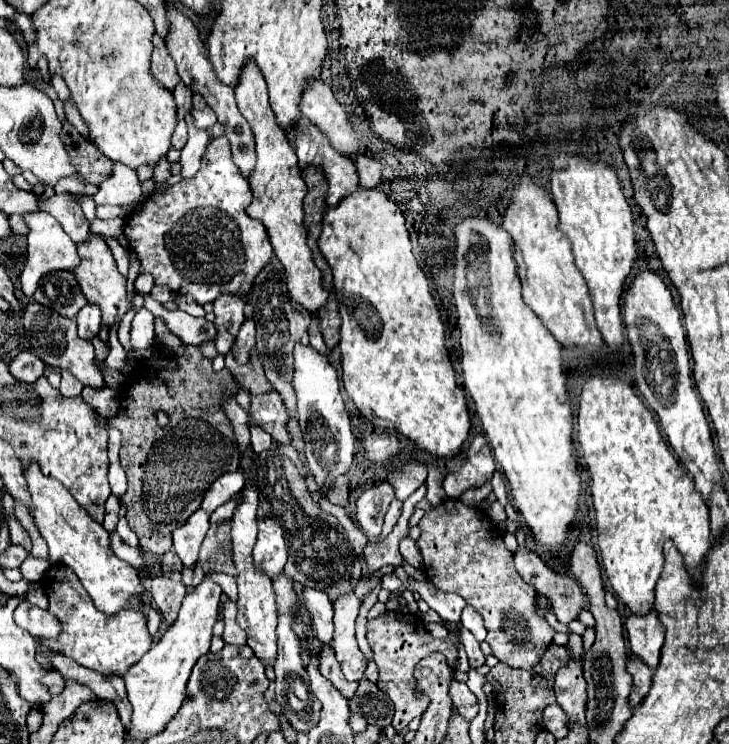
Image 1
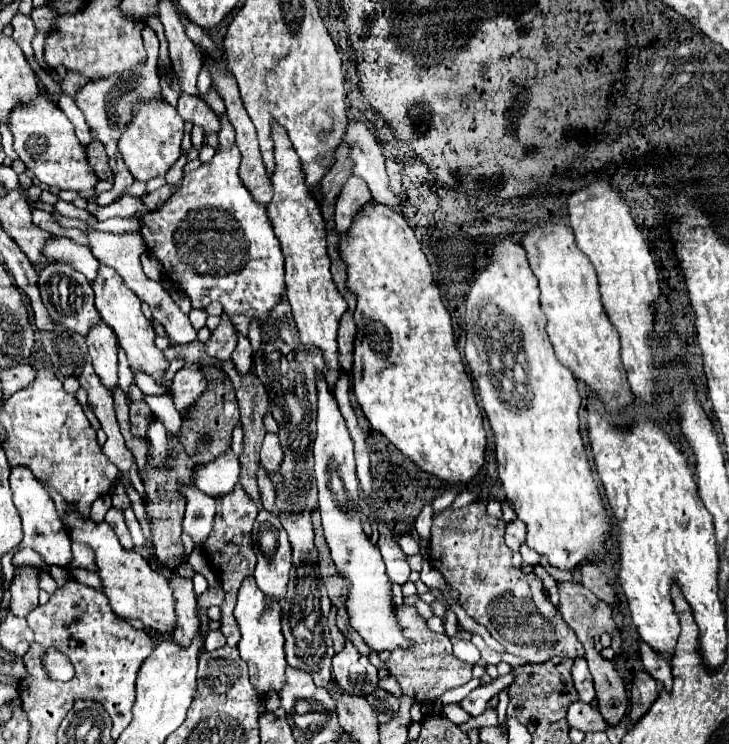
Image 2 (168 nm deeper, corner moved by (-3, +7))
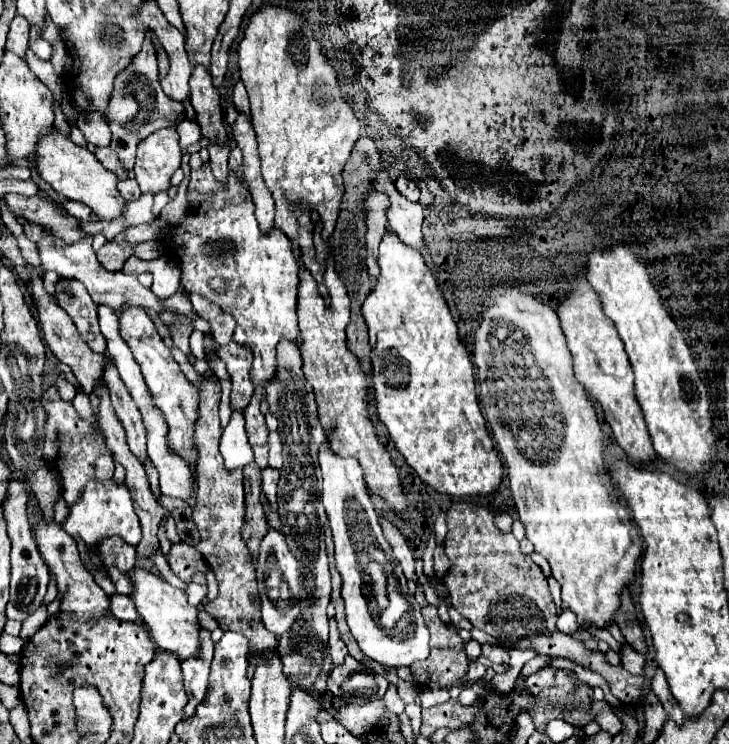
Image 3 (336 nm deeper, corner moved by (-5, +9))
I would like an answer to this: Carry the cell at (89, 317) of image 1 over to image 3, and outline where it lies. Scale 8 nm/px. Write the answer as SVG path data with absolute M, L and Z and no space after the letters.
M110 360L106 364L104 370L104 380L108 384L110 390L110 398L112 398L112 406L126 430L128 436L128 446L132 450L132 454L136 454L136 458L144 464L148 454L146 454L146 430L144 430L144 422L140 418L140 410L136 410L136 404L132 402L132 396L128 394L122 378L118 376L118 370L114 366L114 362Z

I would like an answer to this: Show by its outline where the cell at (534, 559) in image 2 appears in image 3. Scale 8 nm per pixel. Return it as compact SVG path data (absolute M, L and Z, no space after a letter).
M586 628L586 630L596 639L596 640L604 640L609 648L620 653L622 649L622 645L617 642L611 633L606 629L595 629L595 628Z

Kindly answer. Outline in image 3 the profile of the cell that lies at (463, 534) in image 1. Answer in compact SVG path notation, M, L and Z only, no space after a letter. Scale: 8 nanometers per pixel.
M455 502L447 512L448 534L446 554L452 562L444 578L444 586L452 598L452 606L472 622L474 628L484 630L500 642L508 642L520 650L536 650L538 654L562 656L602 674L610 690L622 702L634 706L644 698L646 680L628 674L622 666L608 664L600 652L586 650L582 642L556 628L556 606L548 590L548 582L528 556L522 554L514 534L502 534L494 524L494 514L473 502Z

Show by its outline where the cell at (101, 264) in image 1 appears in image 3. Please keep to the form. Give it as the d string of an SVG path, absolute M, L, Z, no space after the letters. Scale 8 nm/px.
M130 308L120 312L120 334L124 342L130 346L138 366L142 368L146 386L152 394L152 400L156 402L156 408L164 414L166 426L168 426L168 442L172 442L172 450L188 462L190 470L196 468L196 442L192 442L194 424L196 424L196 406L198 406L198 390L186 380L182 374L178 362L172 358L170 350L164 346L156 326L148 318L148 314L142 308Z

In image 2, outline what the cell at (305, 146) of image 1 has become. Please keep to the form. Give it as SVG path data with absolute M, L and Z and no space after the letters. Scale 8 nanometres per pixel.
M350 176L346 184L342 186L342 192L336 202L336 212L334 212L334 222L336 222L336 232L344 234L350 228L352 216L366 204L370 202L370 190L366 188L366 182L358 176Z

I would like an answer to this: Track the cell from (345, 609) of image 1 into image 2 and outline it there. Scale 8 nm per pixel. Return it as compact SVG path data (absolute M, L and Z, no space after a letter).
M346 640L344 650L332 658L332 676L346 692L354 694L370 694L378 686L378 670L350 640Z

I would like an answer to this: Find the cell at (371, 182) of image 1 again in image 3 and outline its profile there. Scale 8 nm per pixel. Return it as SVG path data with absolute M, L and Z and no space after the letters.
M400 176L396 180L396 190L400 190L400 194L406 196L410 202L418 202L420 200L420 190L418 190L416 182L412 182L412 180L404 178L404 176Z

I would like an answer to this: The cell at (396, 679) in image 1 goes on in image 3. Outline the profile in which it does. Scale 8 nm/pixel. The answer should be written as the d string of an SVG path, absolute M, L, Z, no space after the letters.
M426 606L422 608L422 616L426 620L426 626L430 630L430 656L422 662L416 662L412 664L412 672L418 680L418 684L422 688L430 688L430 690L440 690L440 688L452 688L452 684L462 678L466 672L468 672L468 658L466 658L466 652L464 652L464 642L462 638L452 630L448 628L440 616L438 616L438 610L434 606Z

